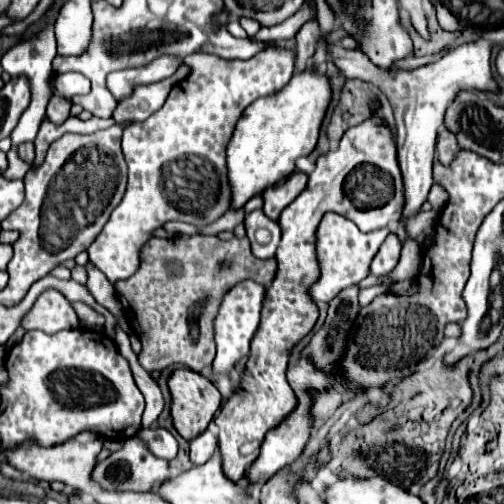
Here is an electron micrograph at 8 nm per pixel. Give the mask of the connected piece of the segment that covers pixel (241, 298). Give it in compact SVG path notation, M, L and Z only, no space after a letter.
M252 280L238 282L236 286L232 286L232 290L228 290L224 294L220 310L214 318L214 340L218 346L218 354L214 358L212 370L218 378L222 378L222 376L232 378L232 374L236 370L236 362L248 358L250 342L260 326L260 312L262 312L264 294L266 294L266 288L260 286L258 282L252 282Z

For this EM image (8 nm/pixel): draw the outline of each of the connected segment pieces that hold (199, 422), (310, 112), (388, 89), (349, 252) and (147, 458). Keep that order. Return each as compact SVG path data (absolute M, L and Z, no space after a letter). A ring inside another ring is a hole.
M188 368L174 370L170 380L168 380L168 386L170 386L170 392L172 392L172 422L174 422L174 428L178 430L178 434L182 438L192 440L192 438L198 436L198 432L204 432L204 428L208 428L216 410L220 408L222 396L210 380L206 380L202 374L188 370Z
M306 68L306 72L294 74L280 92L270 98L260 98L244 110L226 146L232 210L242 208L252 196L262 194L266 188L292 174L296 158L308 156L314 150L328 102L328 78L318 76L312 68Z
M486 38L460 44L450 54L440 60L426 64L416 70L380 70L376 68L360 50L346 50L334 44L328 44L328 52L332 54L332 62L342 72L344 78L360 78L378 86L390 102L395 116L396 148L398 148L398 164L404 178L404 210L400 224L396 228L396 236L402 244L408 242L408 230L404 226L406 218L412 218L420 212L422 204L428 200L428 192L434 184L432 180L432 164L434 164L434 144L438 136L438 128L444 122L444 112L450 102L462 90L476 92L500 92L498 82L492 76L492 42Z
M326 214L318 226L316 232L316 258L320 266L318 280L308 288L308 294L314 302L330 302L338 292L342 292L346 286L358 284L368 276L368 268L372 258L376 256L378 248L390 234L388 228L374 230L374 232L360 232L354 222L340 214Z
M134 436L134 438L128 438L122 446L122 450L114 452L108 460L102 460L96 470L94 470L94 480L104 486L106 490L132 490L132 492L150 492L158 486L162 486L164 482L168 482L170 476L170 462L164 460L164 458L158 458L150 452L148 444Z

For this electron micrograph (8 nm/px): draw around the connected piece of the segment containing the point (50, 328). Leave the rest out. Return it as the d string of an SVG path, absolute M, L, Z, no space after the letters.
M44 290L30 312L22 318L20 326L24 330L44 330L48 334L56 334L60 330L78 328L78 316L72 310L70 302L58 290Z

